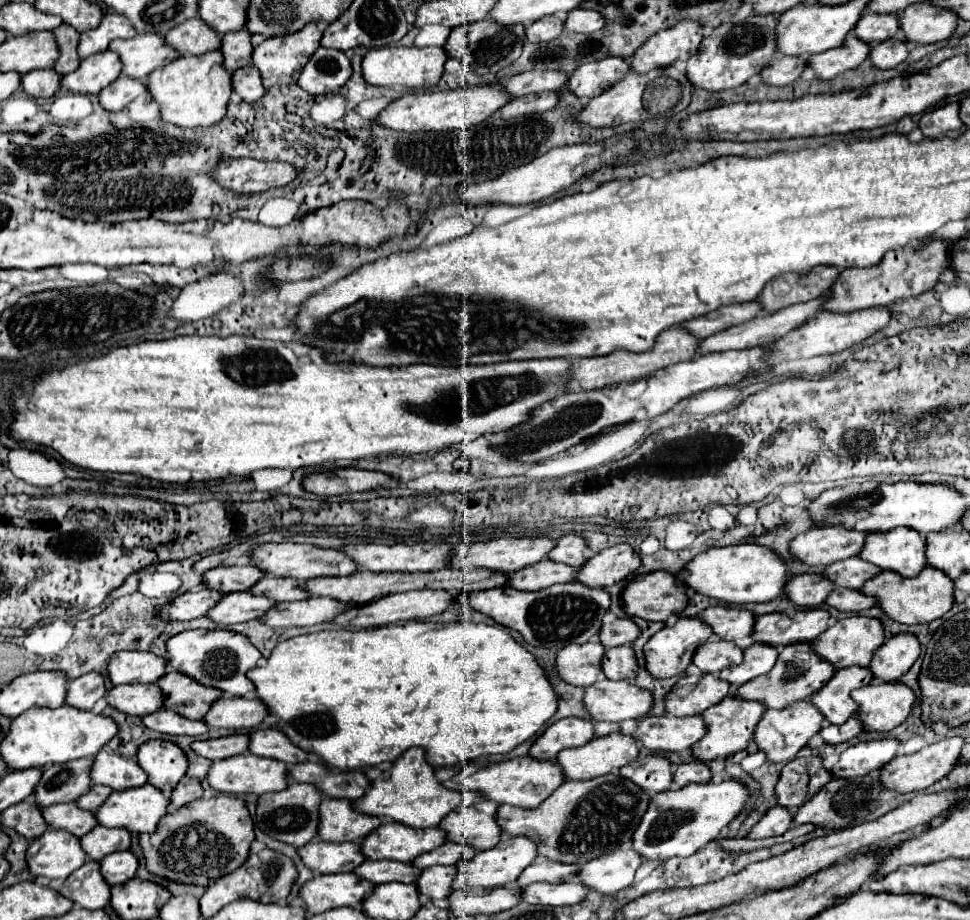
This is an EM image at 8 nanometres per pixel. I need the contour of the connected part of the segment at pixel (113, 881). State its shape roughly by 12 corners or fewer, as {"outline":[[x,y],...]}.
{"outline":[[131,851],[103,857],[101,873],[109,885],[135,877],[139,867]]}

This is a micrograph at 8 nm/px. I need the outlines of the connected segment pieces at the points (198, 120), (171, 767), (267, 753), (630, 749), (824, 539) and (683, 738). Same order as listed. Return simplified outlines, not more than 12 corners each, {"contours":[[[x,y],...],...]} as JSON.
{"contours":[[[221,51],[181,55],[147,85],[161,119],[209,127],[227,113]],[[163,739],[143,743],[137,761],[149,783],[171,793],[189,767]],[[279,729],[251,733],[253,755],[277,759],[289,767],[309,753],[293,745]],[[621,731],[559,753],[567,779],[593,779],[639,755]],[[813,527],[791,541],[803,563],[859,555],[867,531]],[[645,717],[633,737],[655,753],[691,749],[703,717]]]}

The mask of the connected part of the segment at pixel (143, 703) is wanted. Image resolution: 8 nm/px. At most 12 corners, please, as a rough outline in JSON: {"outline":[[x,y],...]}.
{"outline":[[117,685],[107,703],[145,717],[163,709],[163,691],[151,685]]}

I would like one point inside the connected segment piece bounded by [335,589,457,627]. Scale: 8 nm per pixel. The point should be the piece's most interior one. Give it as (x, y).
(418, 604)

